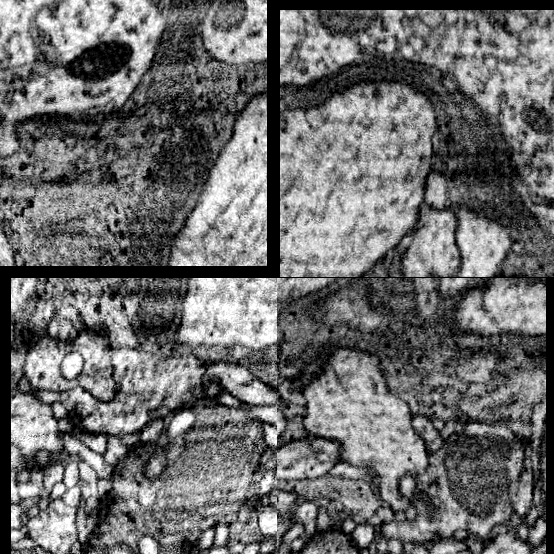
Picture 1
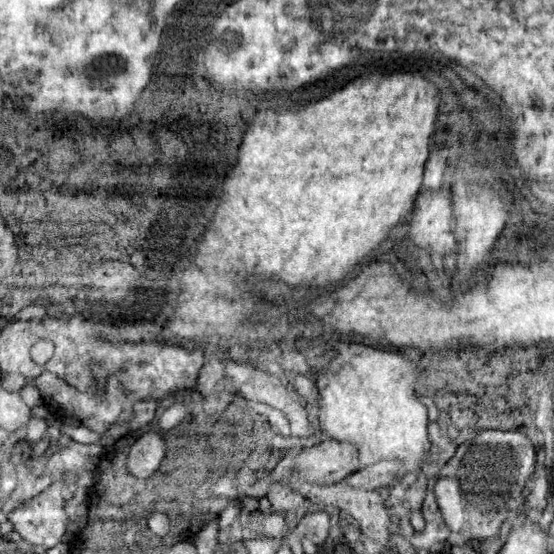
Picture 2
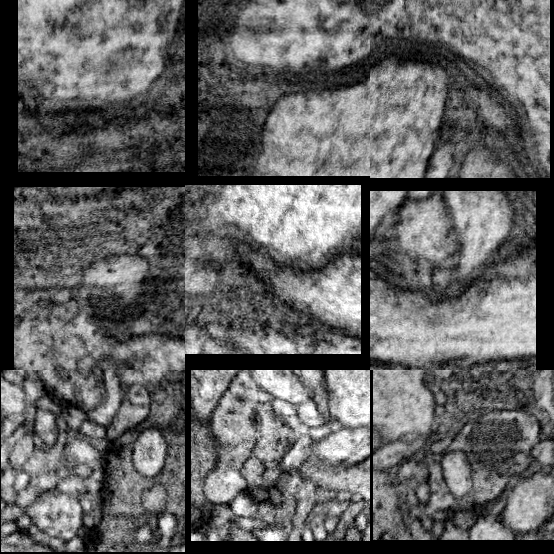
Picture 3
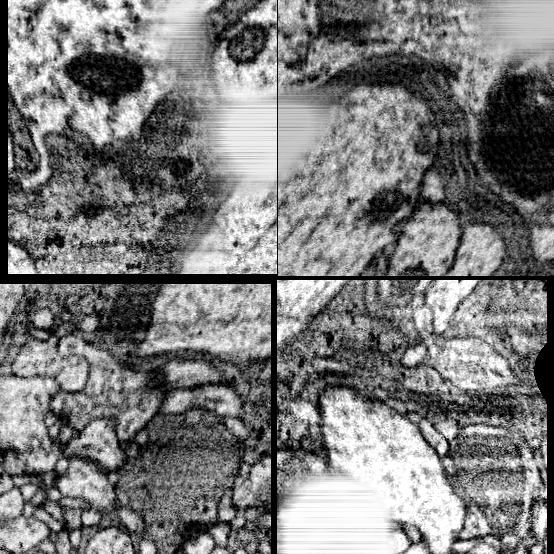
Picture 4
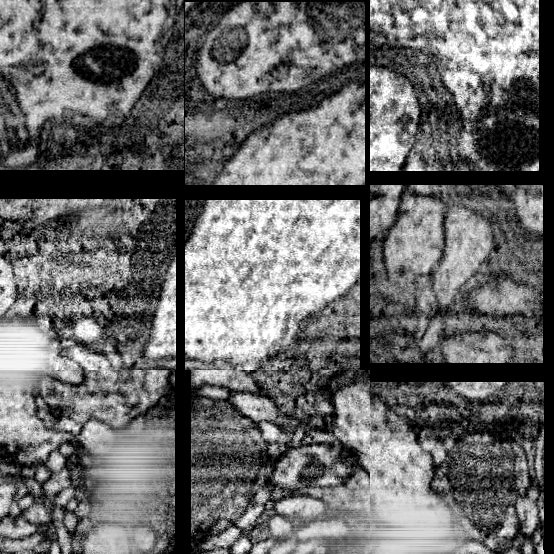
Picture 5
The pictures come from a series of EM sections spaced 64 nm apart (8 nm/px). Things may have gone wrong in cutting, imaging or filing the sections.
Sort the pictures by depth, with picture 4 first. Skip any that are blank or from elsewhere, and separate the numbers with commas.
4, 5, 1, 2, 3

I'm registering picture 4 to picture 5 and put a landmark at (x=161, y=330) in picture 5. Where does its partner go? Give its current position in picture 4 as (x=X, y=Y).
(x=166, y=321)

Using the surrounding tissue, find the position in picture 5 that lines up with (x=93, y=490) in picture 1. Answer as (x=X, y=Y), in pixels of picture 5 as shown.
(x=79, y=476)

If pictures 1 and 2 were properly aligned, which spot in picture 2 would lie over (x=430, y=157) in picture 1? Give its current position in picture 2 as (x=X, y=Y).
(x=426, y=146)

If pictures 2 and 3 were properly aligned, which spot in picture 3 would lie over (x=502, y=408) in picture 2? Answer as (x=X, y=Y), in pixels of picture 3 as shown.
(x=506, y=391)

